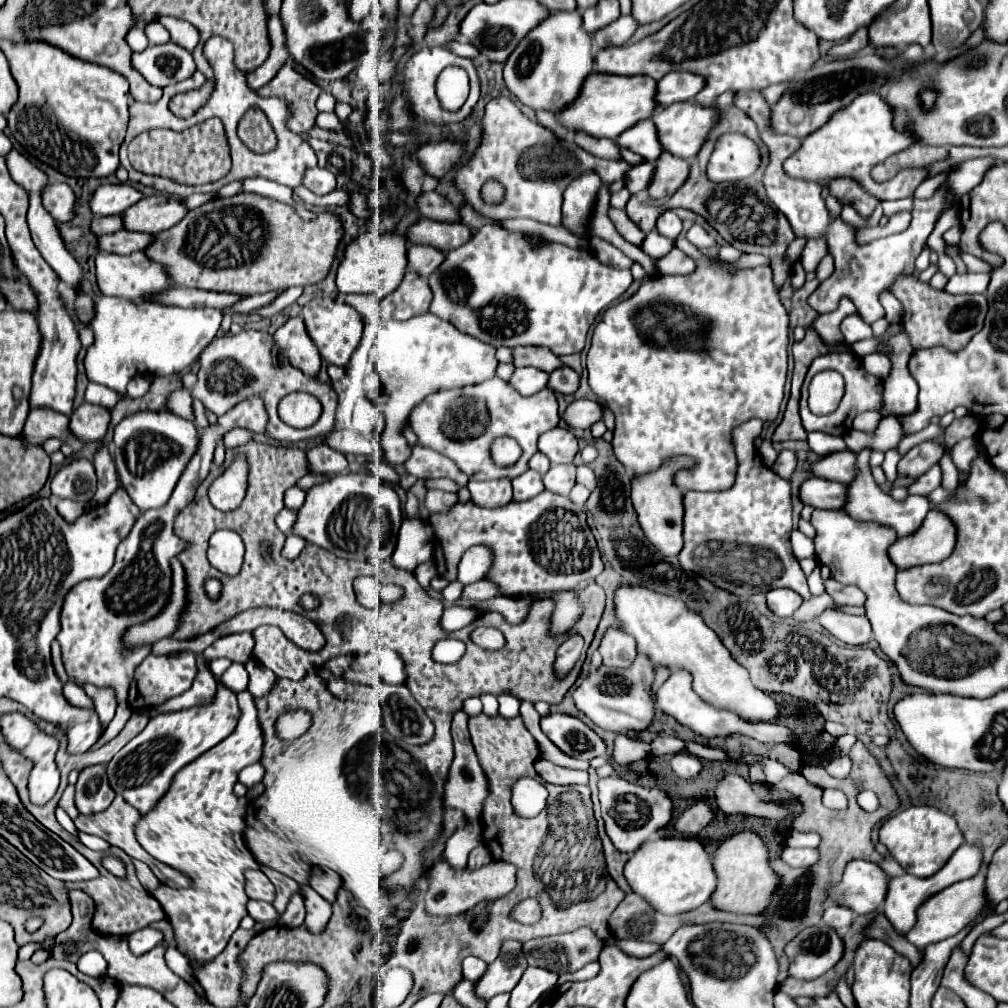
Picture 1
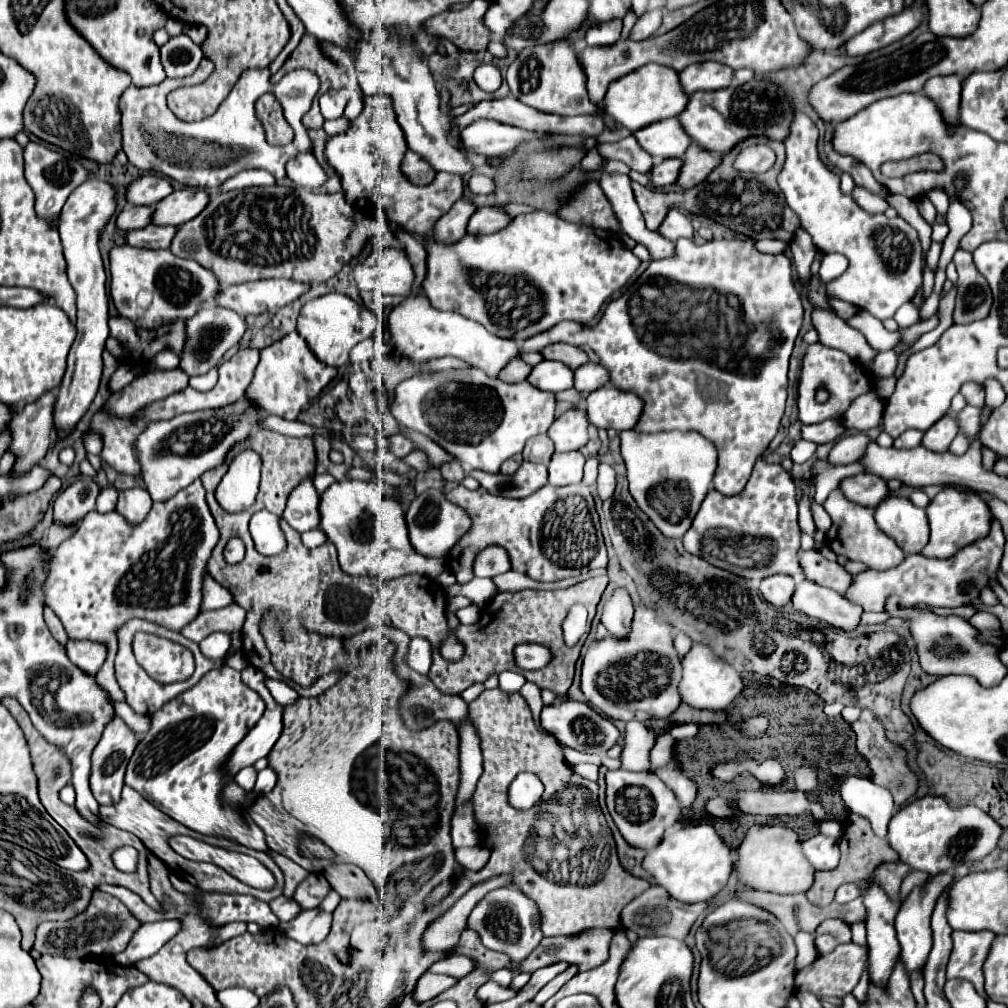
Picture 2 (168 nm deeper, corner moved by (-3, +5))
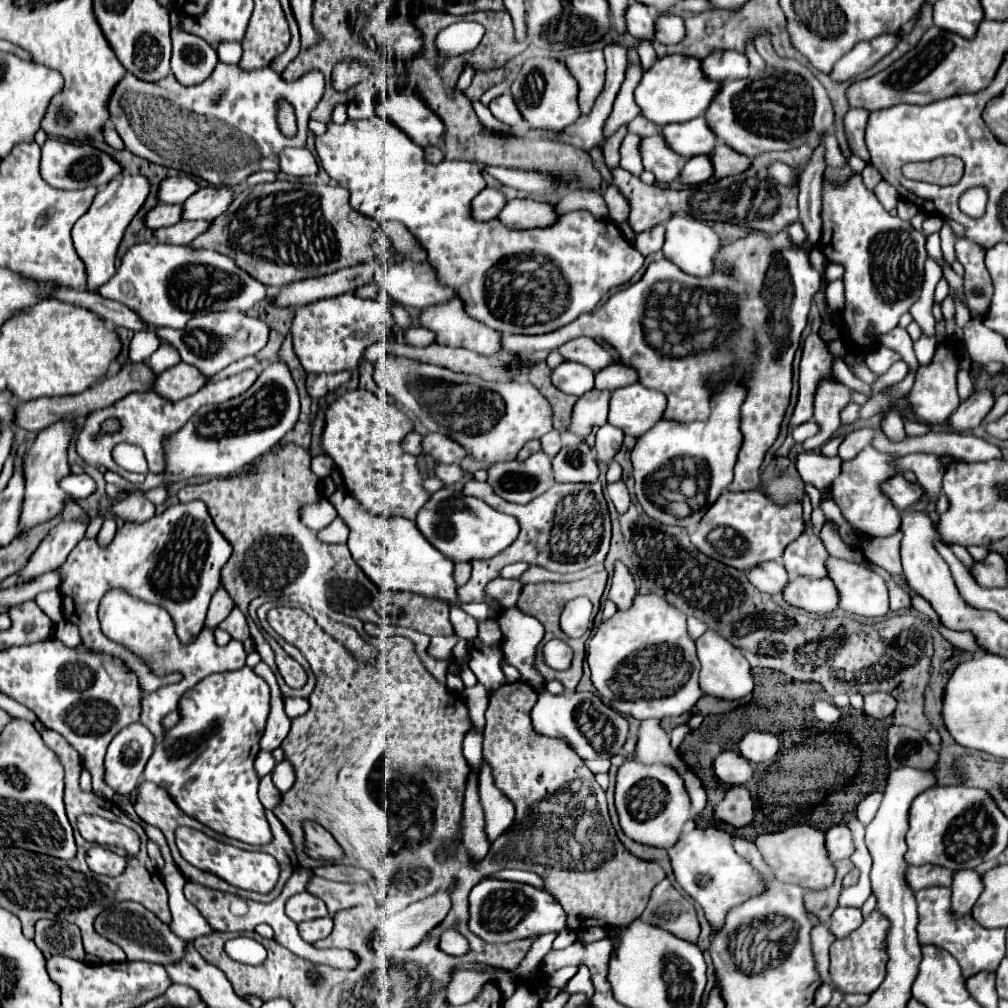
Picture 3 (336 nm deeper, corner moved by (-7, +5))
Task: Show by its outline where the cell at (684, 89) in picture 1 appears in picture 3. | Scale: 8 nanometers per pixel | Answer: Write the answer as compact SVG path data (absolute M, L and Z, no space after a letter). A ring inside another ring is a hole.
M717 51L703 59L701 69L705 71L707 79L713 79L717 83L733 81L733 79L745 79L749 77L749 61L745 55L735 51Z

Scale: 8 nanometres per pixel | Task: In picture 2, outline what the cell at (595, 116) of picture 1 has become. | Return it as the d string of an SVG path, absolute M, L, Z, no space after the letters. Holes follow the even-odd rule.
M647 63L645 67L613 81L605 95L607 113L623 127L637 131L655 121L669 119L681 115L689 103L689 95L683 91L679 83L679 73L673 67L665 67L659 63Z

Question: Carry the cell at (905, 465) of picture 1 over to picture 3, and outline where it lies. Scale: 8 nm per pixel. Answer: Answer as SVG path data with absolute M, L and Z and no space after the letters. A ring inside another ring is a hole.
M975 391L967 401L963 401L957 411L949 417L949 425L953 431L963 433L981 423L987 411L993 407L993 395L989 391Z

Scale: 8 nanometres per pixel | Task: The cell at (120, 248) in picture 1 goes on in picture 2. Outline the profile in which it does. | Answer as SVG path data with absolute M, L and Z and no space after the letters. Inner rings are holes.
M149 225L145 229L129 231L127 233L127 243L133 247L147 247L147 249L167 249L177 233L177 227L159 227L159 225Z

